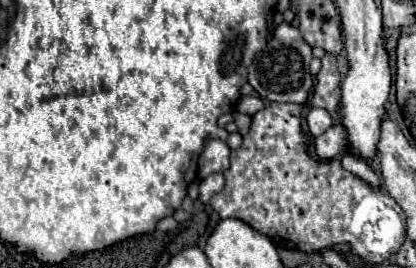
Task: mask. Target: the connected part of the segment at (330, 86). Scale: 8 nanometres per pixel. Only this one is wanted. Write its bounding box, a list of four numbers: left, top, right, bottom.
[310,53,340,115]

